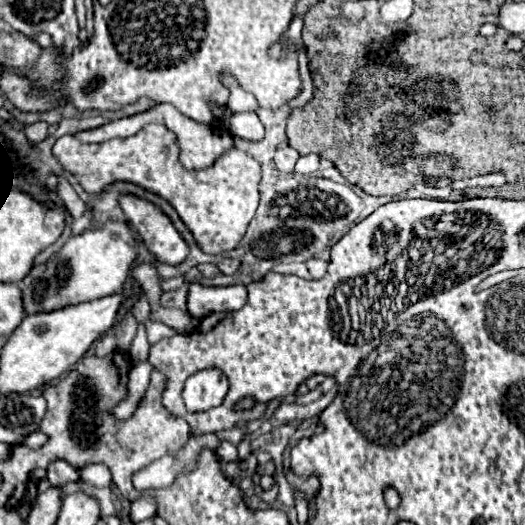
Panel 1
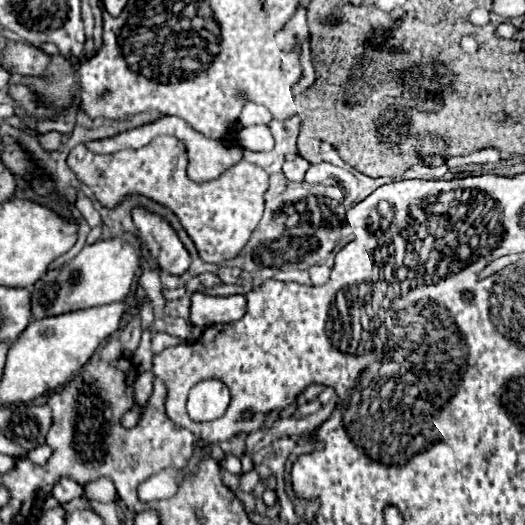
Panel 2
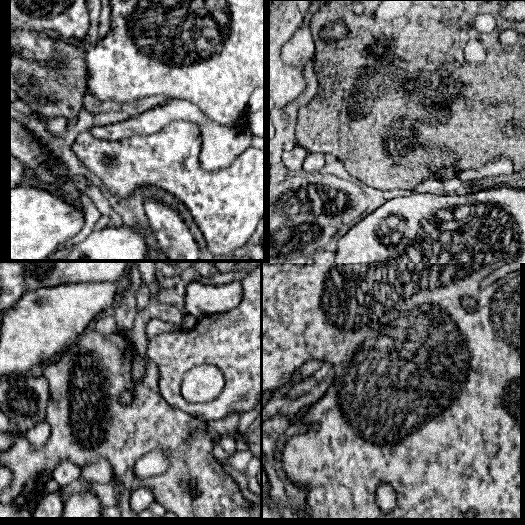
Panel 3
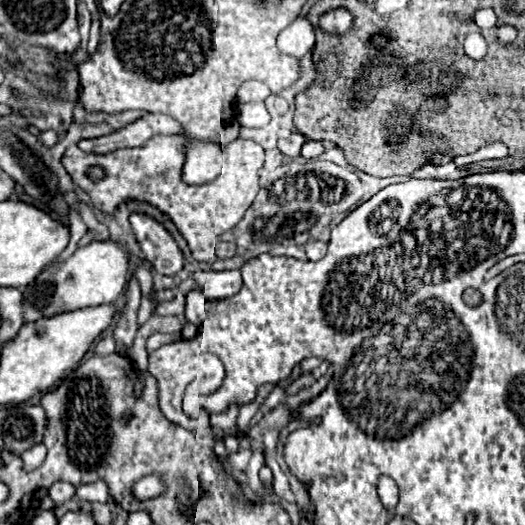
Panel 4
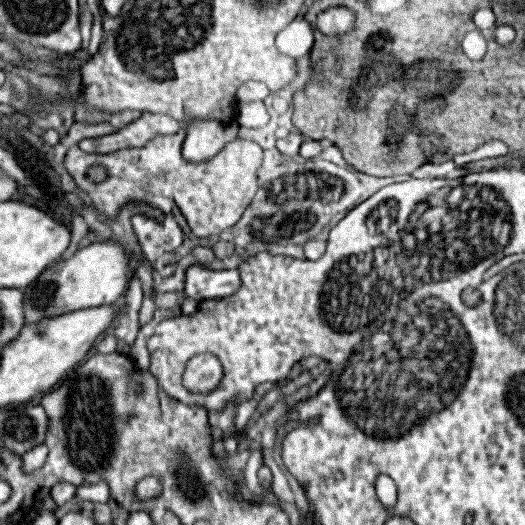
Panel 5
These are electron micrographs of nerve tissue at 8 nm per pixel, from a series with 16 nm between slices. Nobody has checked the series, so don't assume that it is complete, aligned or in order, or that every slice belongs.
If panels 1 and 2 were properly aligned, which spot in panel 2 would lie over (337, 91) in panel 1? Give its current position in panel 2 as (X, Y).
(338, 77)

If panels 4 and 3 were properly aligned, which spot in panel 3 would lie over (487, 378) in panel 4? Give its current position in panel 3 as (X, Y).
(483, 381)

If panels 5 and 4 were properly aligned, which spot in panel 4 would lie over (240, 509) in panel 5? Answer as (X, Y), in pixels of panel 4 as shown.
(242, 509)

